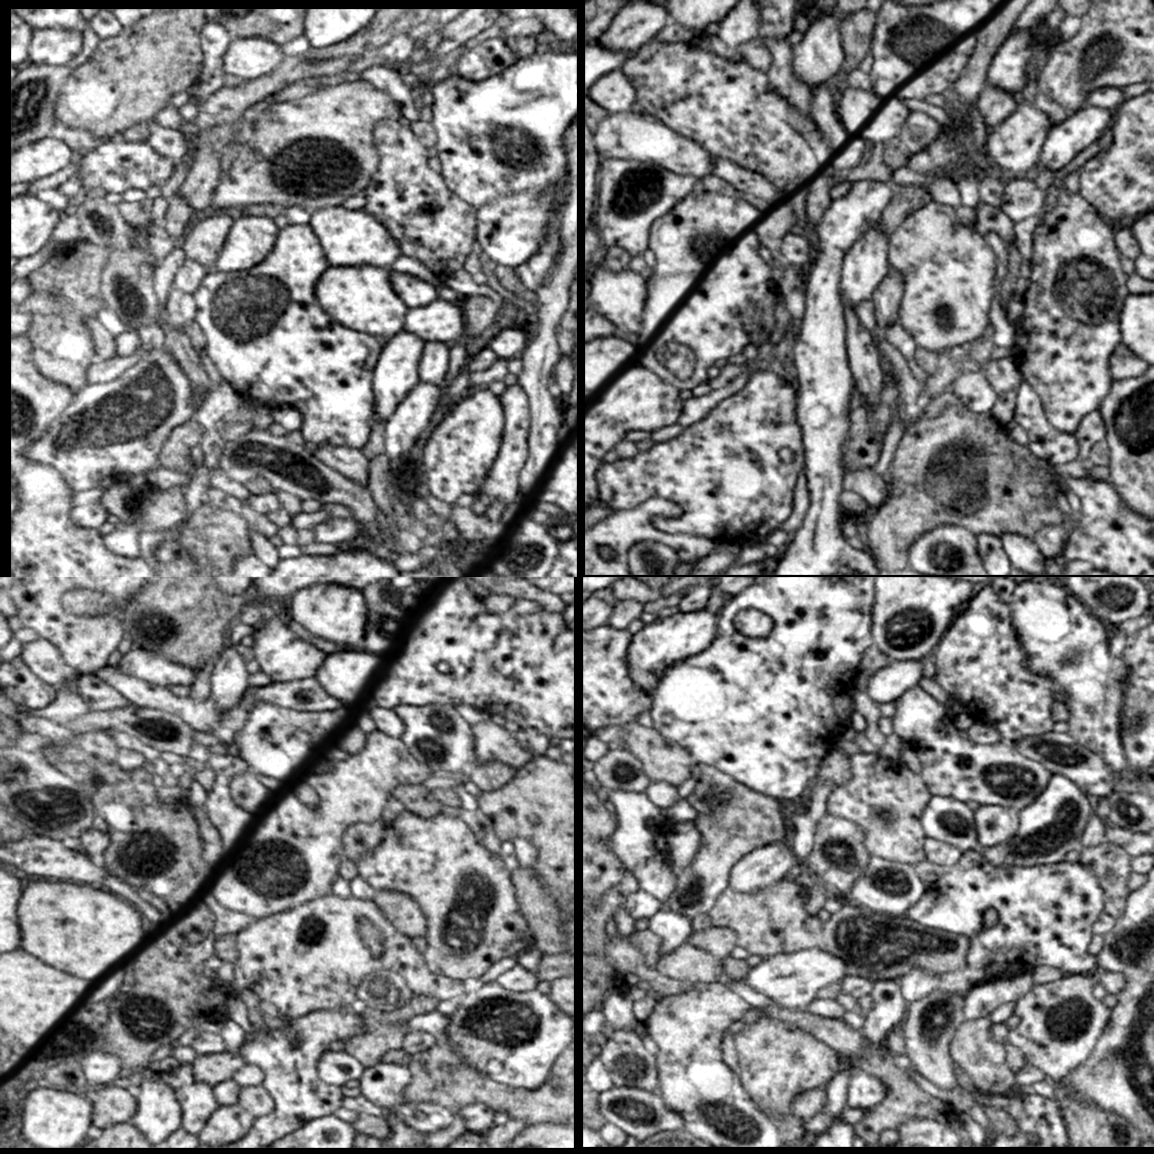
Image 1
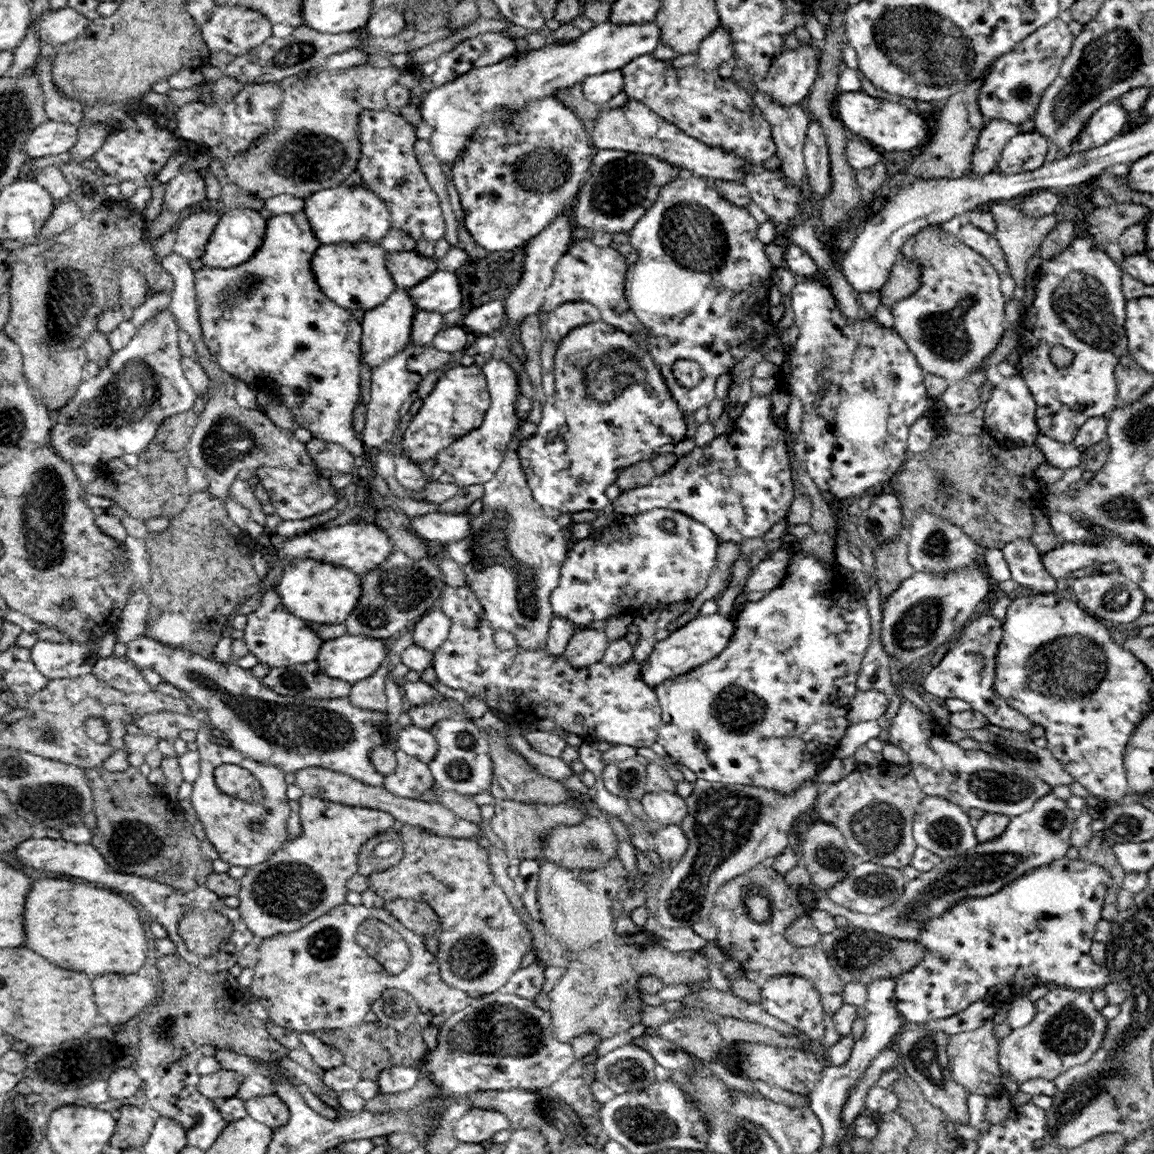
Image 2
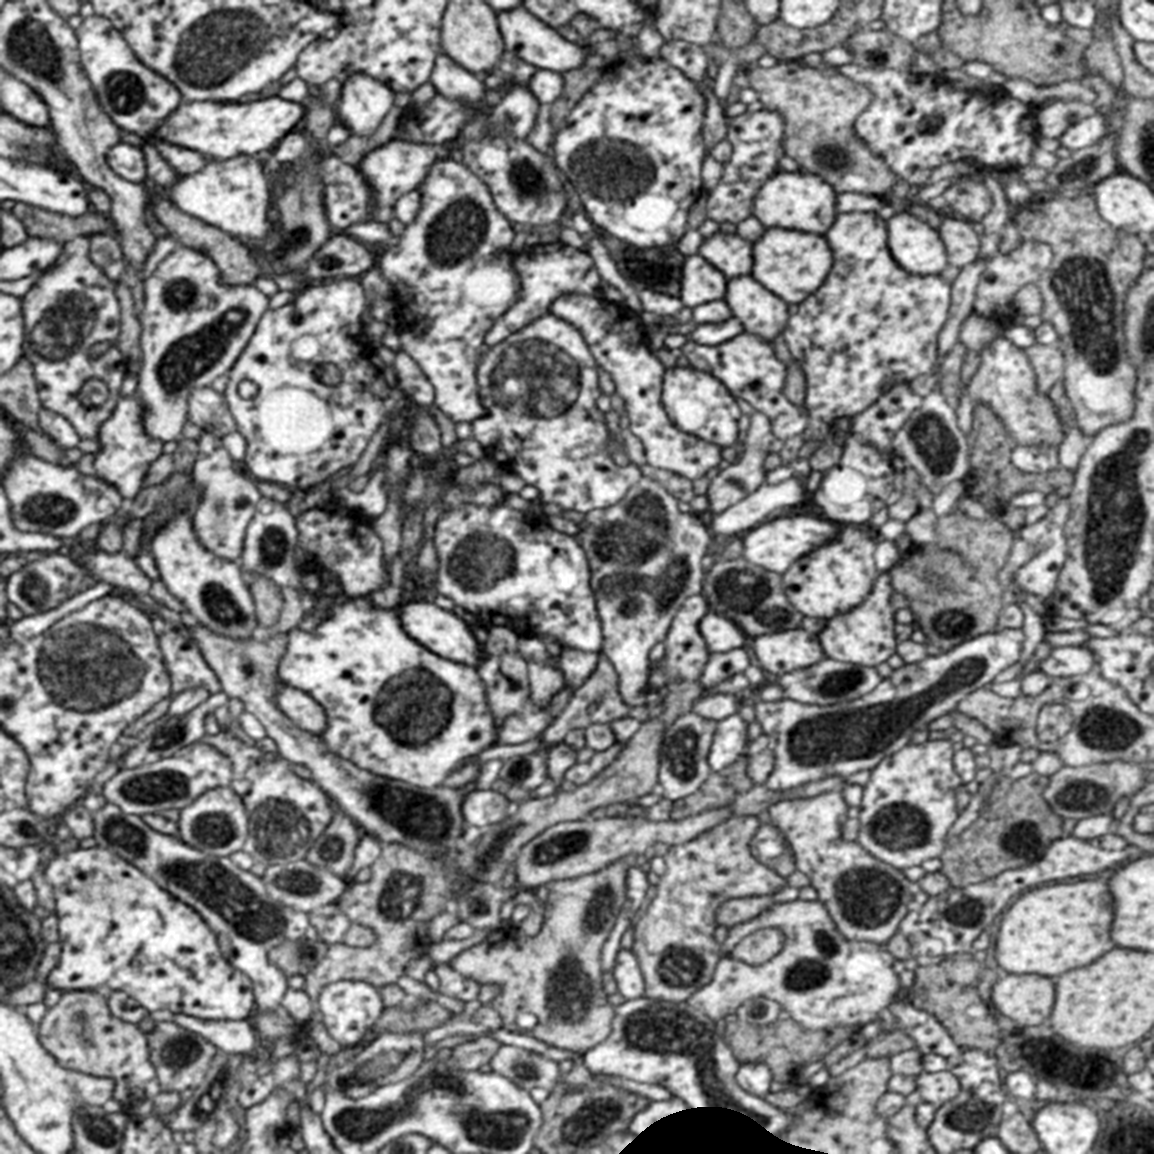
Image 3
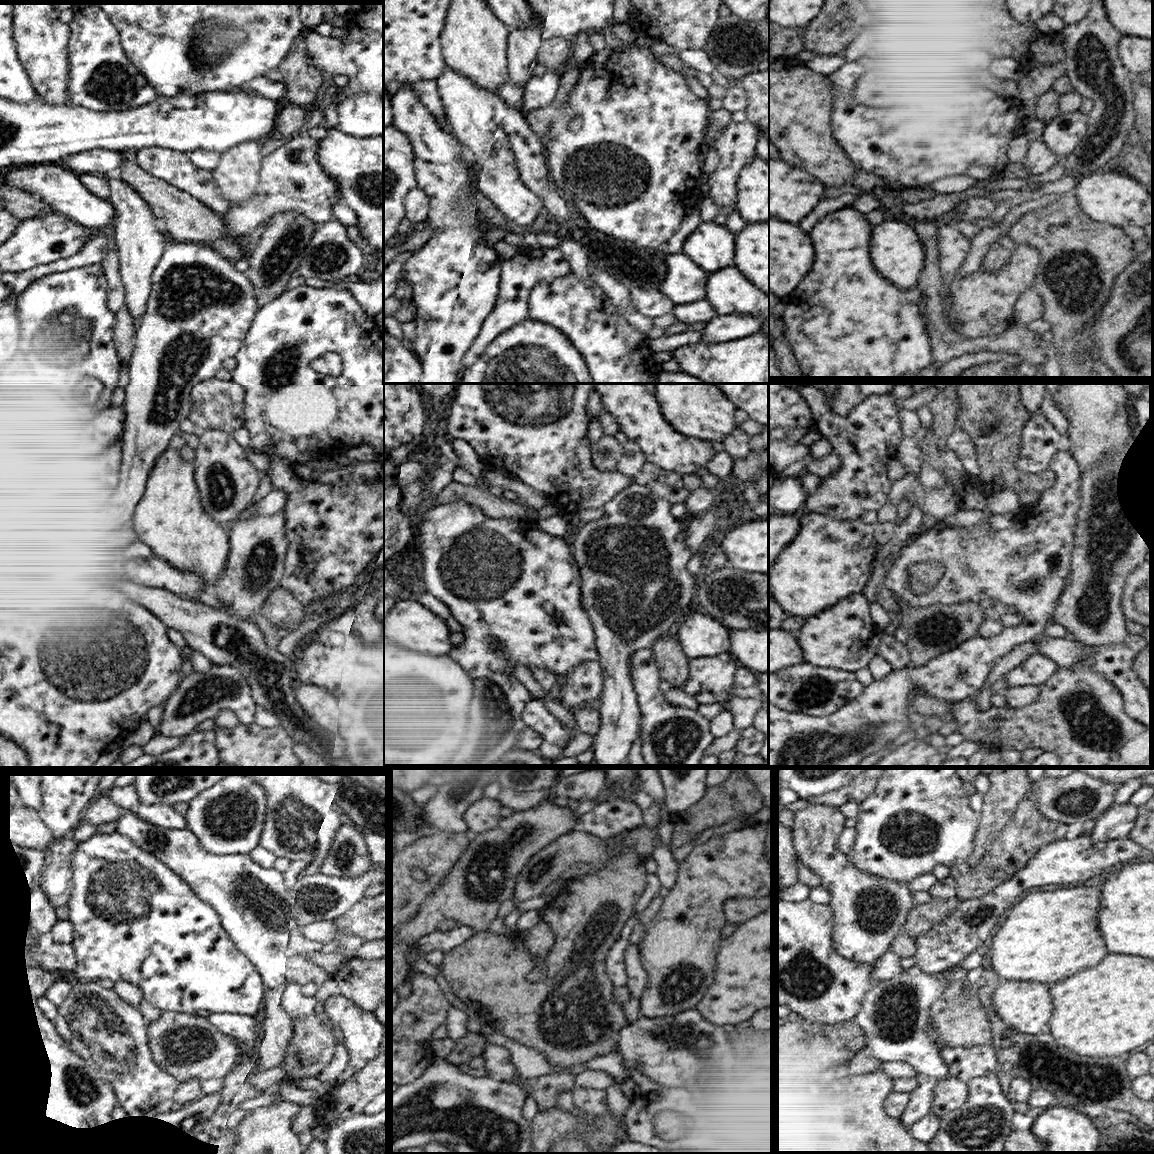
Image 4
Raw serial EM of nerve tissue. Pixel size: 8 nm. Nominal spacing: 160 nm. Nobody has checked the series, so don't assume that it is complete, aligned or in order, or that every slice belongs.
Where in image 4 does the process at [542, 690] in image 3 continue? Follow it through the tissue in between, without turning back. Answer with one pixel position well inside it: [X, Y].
[553, 738]

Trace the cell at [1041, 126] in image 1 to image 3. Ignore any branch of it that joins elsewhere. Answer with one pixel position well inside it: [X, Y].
[128, 162]

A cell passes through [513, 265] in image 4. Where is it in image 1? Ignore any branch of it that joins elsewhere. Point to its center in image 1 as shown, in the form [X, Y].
[622, 297]

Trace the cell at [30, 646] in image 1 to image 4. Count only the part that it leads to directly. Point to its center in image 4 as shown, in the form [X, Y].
[1035, 669]

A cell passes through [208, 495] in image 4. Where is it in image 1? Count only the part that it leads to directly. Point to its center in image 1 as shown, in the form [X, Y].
[951, 554]

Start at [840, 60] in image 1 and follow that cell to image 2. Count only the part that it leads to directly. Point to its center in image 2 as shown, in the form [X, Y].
[788, 83]

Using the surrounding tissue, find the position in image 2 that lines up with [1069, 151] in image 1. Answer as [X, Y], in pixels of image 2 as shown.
[1069, 160]

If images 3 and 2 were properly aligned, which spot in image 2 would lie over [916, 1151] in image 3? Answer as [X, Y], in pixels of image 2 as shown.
[237, 1151]

